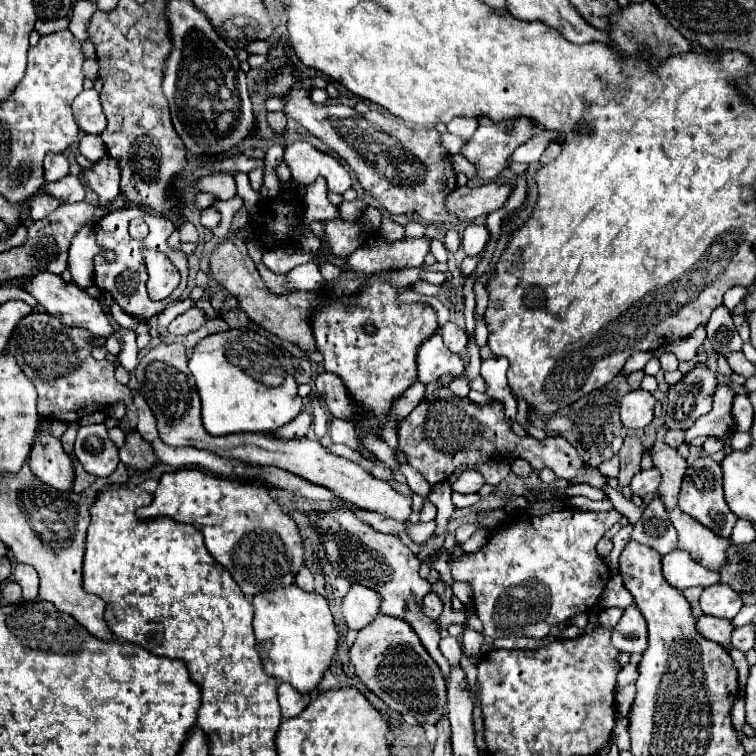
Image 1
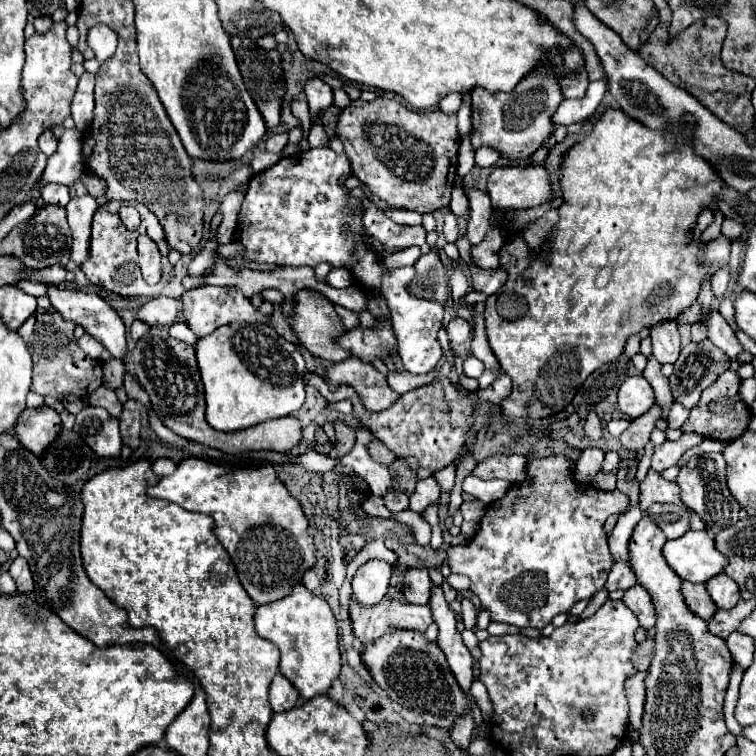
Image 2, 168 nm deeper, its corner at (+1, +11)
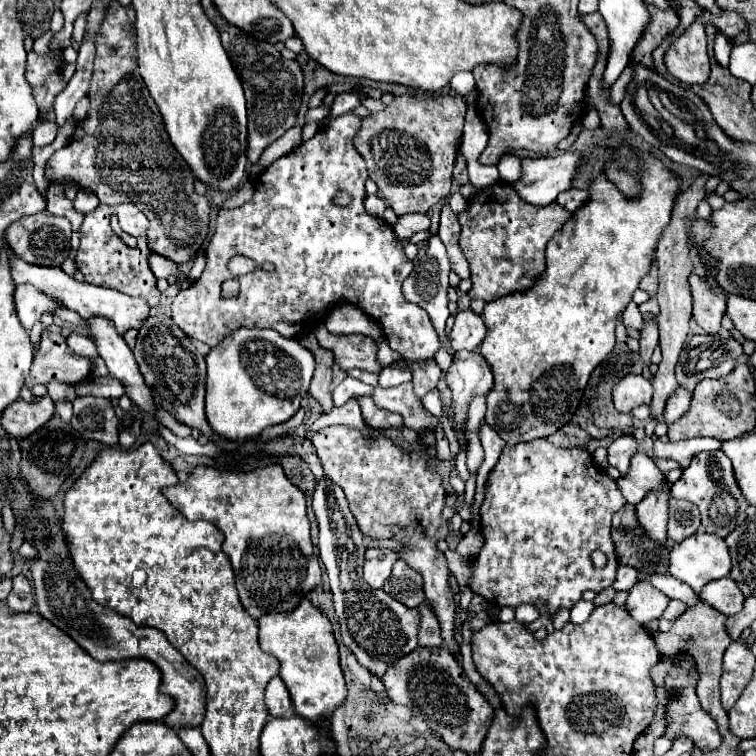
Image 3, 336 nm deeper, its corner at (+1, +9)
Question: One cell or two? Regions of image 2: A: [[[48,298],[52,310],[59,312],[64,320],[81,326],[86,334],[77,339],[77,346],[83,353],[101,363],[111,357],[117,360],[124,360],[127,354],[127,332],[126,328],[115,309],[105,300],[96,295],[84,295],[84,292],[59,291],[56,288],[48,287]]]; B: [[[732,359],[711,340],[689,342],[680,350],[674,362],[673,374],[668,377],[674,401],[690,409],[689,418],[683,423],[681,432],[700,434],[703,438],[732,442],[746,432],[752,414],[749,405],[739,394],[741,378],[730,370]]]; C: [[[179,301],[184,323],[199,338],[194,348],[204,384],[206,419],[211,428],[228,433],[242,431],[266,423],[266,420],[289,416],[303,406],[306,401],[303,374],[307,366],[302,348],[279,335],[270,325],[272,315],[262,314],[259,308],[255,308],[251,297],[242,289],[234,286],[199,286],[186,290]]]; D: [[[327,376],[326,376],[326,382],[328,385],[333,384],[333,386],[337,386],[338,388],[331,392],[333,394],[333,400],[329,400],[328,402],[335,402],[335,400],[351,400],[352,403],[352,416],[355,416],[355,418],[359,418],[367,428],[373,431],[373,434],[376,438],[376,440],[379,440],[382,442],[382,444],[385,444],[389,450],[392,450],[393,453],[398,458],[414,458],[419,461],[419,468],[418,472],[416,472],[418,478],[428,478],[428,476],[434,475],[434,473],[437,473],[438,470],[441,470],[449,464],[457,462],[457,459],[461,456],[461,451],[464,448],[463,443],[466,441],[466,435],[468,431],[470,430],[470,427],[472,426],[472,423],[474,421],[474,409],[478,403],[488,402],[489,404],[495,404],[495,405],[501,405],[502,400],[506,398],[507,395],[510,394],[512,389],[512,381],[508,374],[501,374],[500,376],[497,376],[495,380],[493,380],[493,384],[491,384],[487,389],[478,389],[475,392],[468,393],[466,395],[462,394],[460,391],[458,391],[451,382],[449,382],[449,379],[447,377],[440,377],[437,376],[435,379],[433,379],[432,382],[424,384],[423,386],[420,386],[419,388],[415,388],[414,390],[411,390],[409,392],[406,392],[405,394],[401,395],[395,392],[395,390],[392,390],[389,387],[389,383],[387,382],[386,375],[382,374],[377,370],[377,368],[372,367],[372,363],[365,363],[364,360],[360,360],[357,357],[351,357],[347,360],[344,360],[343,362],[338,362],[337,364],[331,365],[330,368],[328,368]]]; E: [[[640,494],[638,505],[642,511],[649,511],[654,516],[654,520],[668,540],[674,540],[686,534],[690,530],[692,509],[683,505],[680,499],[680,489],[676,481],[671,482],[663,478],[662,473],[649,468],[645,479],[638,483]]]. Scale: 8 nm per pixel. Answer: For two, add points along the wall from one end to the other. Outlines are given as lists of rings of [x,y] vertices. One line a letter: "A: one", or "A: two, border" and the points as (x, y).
A: two, border (86, 334), (97, 340), (111, 356)
B: two, border (729, 370), (726, 369), (715, 379), (700, 394), (699, 399), (690, 409)
C: two, border (269, 325), (264, 323), (231, 322), (220, 325), (211, 333), (199, 338)
D: two, border (338, 387), (349, 385), (371, 411), (389, 407), (402, 395)
E: two, border (682, 505), (657, 502), (648, 510)

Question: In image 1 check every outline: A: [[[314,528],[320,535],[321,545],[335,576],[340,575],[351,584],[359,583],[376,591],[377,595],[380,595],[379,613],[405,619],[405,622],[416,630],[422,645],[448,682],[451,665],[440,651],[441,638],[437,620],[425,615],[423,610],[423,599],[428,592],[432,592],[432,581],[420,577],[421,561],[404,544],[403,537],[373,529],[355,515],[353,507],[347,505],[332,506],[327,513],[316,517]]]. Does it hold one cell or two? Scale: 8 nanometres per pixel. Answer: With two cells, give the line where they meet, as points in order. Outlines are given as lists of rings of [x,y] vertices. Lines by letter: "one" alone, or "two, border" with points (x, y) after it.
A: one

